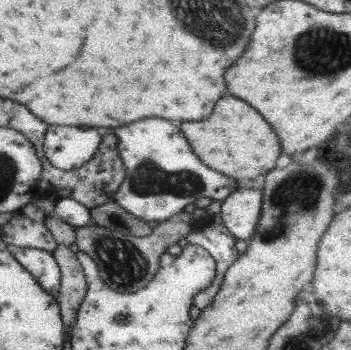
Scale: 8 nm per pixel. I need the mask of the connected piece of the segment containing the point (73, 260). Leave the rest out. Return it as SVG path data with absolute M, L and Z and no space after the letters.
M58 244L53 257L60 268L60 289L58 305L64 328L71 328L86 295L87 285L84 270L70 248Z

